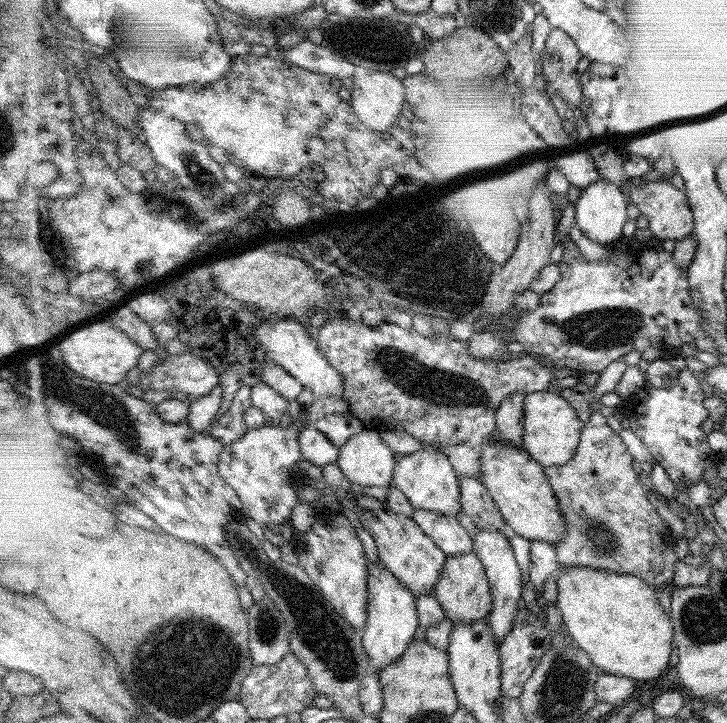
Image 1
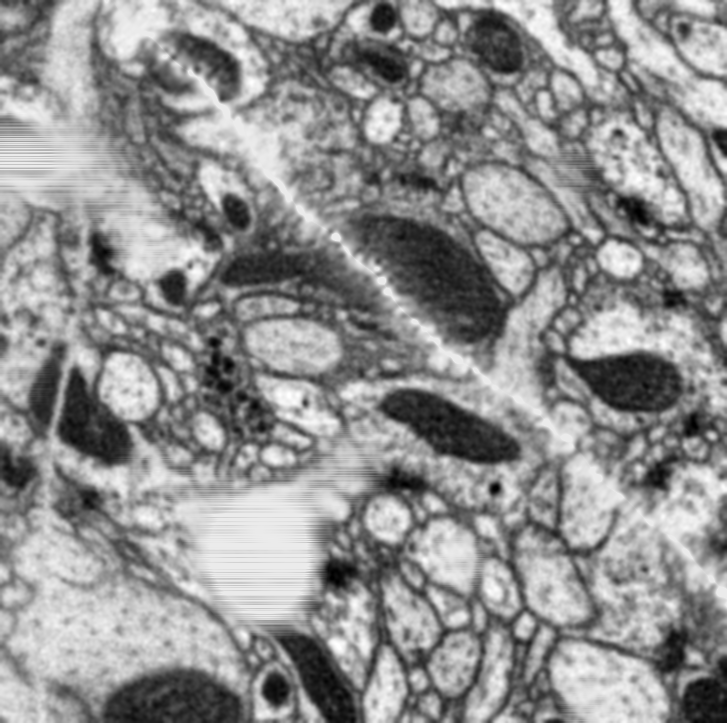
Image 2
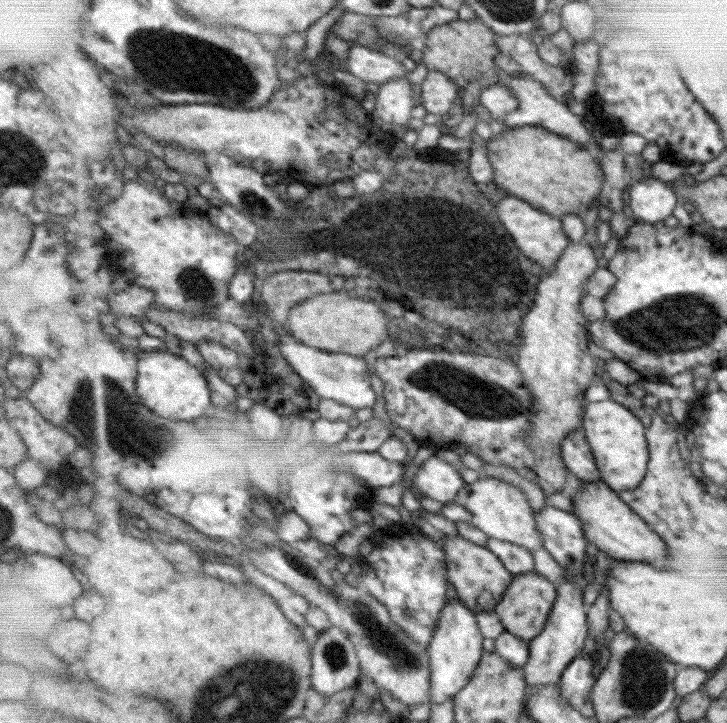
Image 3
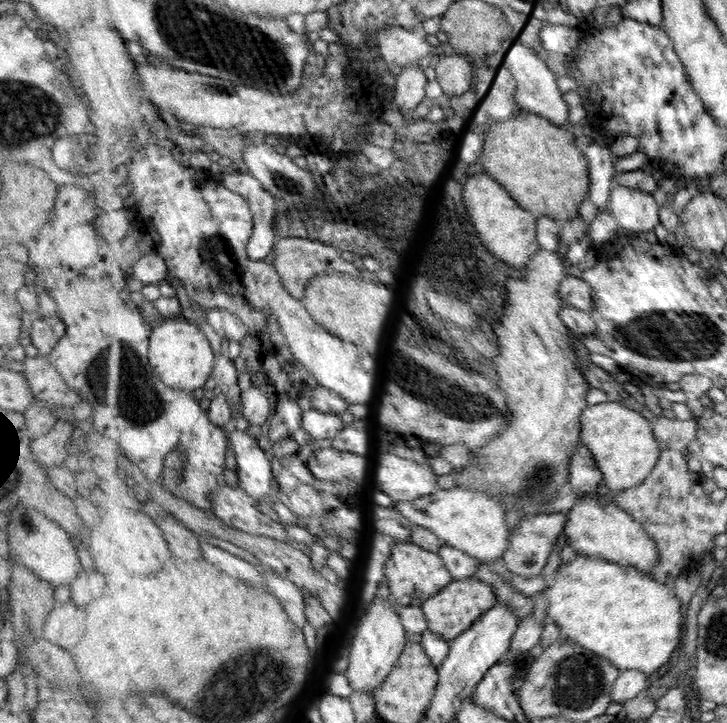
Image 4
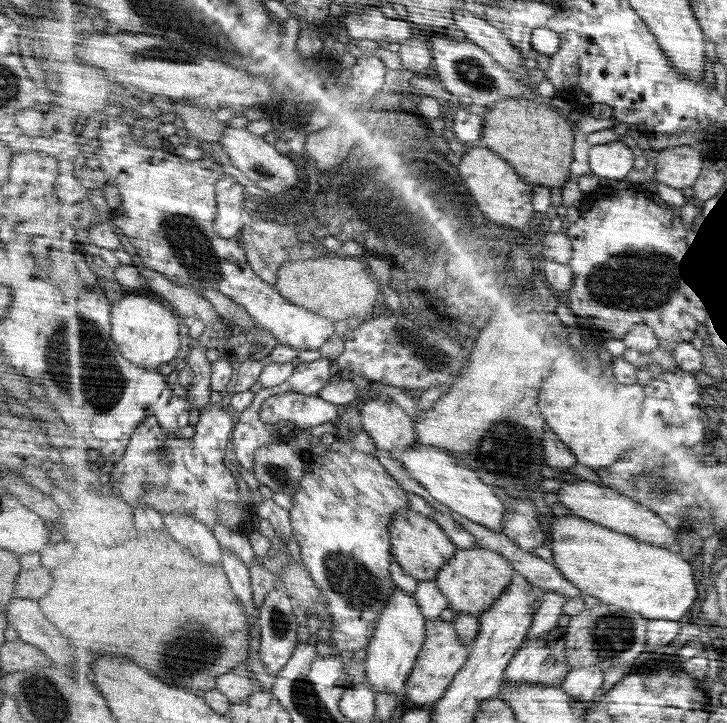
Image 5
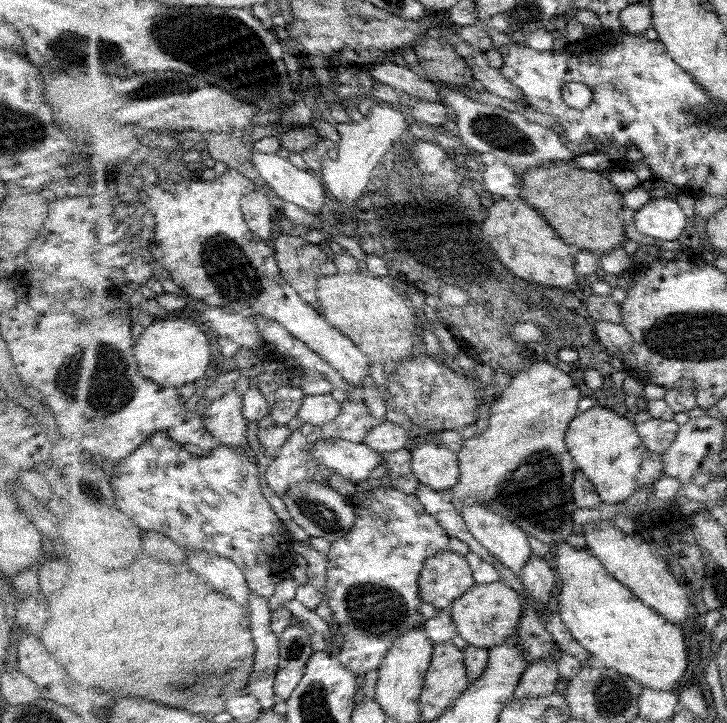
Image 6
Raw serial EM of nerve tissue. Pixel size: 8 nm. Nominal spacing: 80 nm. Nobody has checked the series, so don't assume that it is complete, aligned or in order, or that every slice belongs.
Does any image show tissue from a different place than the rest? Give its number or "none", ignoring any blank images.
none

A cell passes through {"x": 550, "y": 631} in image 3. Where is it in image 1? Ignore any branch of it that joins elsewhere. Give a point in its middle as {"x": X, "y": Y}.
{"x": 495, "y": 551}

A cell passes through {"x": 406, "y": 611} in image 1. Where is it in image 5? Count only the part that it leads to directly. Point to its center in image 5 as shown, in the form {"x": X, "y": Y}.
{"x": 394, "y": 653}

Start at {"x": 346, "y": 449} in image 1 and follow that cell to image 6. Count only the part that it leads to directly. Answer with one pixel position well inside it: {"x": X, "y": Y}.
{"x": 437, "y": 465}

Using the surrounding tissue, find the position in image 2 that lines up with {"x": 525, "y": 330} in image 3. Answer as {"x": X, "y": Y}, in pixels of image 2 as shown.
{"x": 492, "y": 358}

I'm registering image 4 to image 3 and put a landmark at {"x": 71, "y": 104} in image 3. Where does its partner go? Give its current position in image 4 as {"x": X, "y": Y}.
{"x": 95, "y": 58}

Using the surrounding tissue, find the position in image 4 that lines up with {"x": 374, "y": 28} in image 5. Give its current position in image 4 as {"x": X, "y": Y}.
{"x": 409, "y": 55}

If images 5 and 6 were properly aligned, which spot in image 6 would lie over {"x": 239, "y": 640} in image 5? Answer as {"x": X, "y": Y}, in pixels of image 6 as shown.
{"x": 251, "y": 661}

